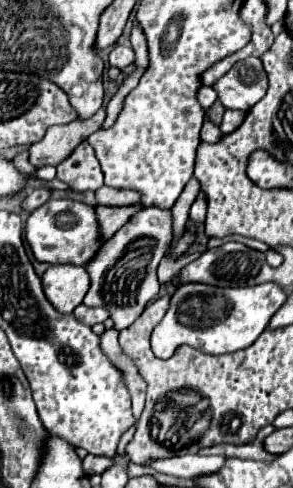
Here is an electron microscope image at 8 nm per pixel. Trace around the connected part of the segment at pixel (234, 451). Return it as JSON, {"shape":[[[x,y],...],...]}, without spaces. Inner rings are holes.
{"shape":[[[267,425],[263,427],[257,437],[249,443],[243,445],[213,445],[213,447],[205,447],[199,453],[201,455],[227,455],[227,457],[239,457],[239,459],[253,459],[253,461],[273,461],[275,455],[263,451],[263,439],[273,433],[275,427]]]}

